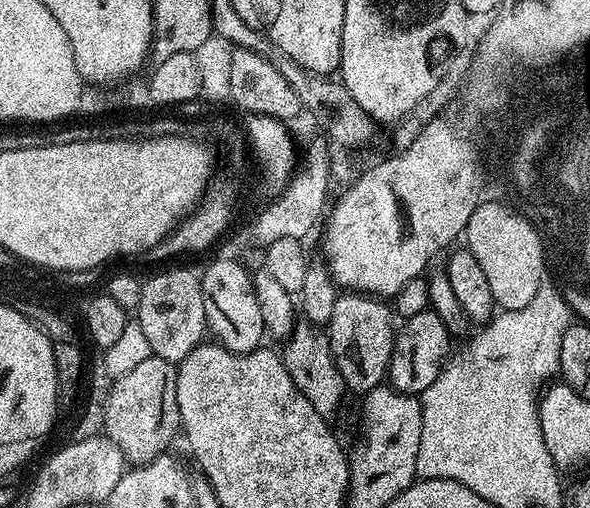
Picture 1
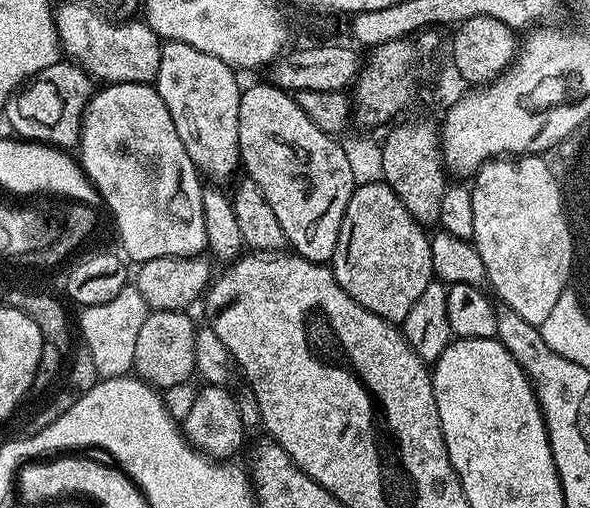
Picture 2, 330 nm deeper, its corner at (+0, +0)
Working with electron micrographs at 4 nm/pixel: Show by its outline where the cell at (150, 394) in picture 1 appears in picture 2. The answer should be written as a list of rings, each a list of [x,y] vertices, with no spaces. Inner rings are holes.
[[[162,310],[149,311],[146,322],[142,322],[142,331],[138,333],[138,342],[134,346],[135,375],[157,390],[167,390],[172,386],[189,383],[196,371],[194,358],[194,338],[197,321],[188,317],[187,311],[175,312]]]

